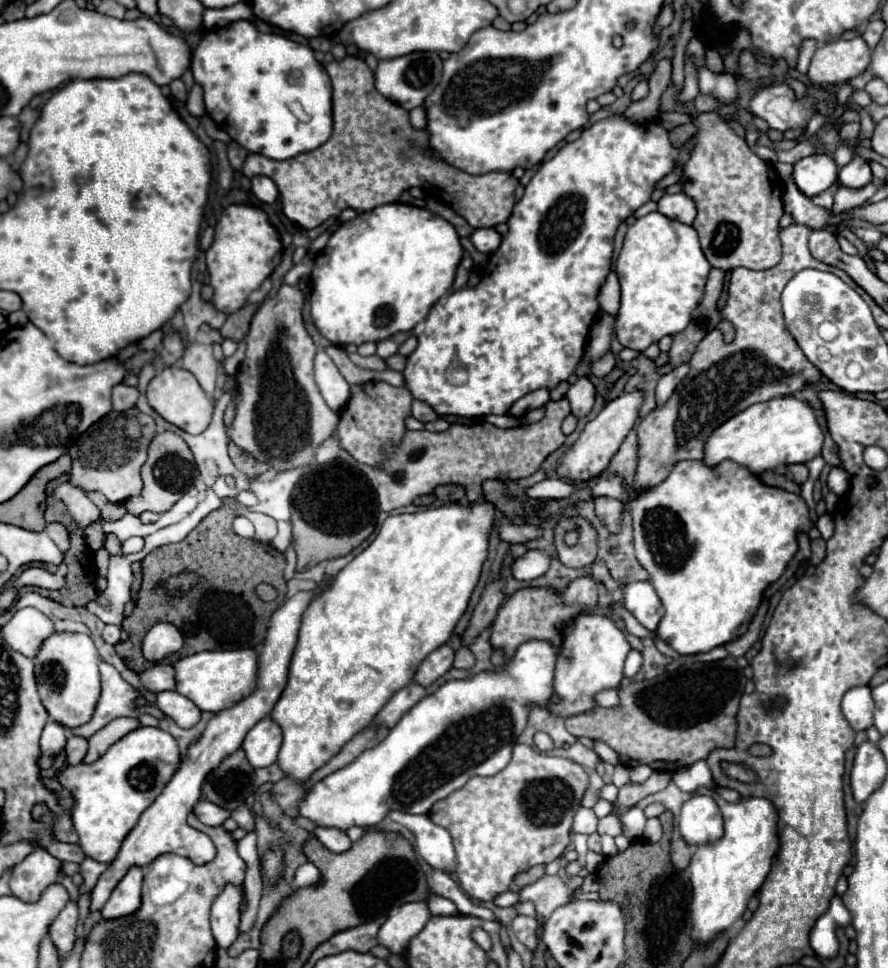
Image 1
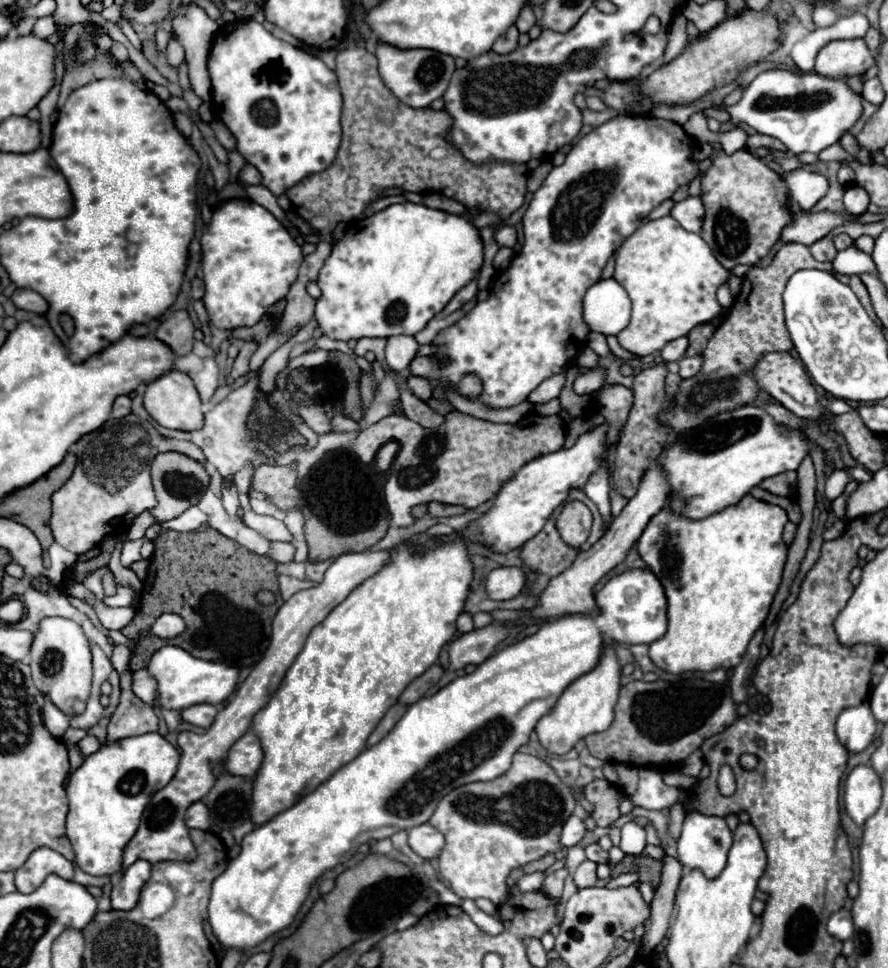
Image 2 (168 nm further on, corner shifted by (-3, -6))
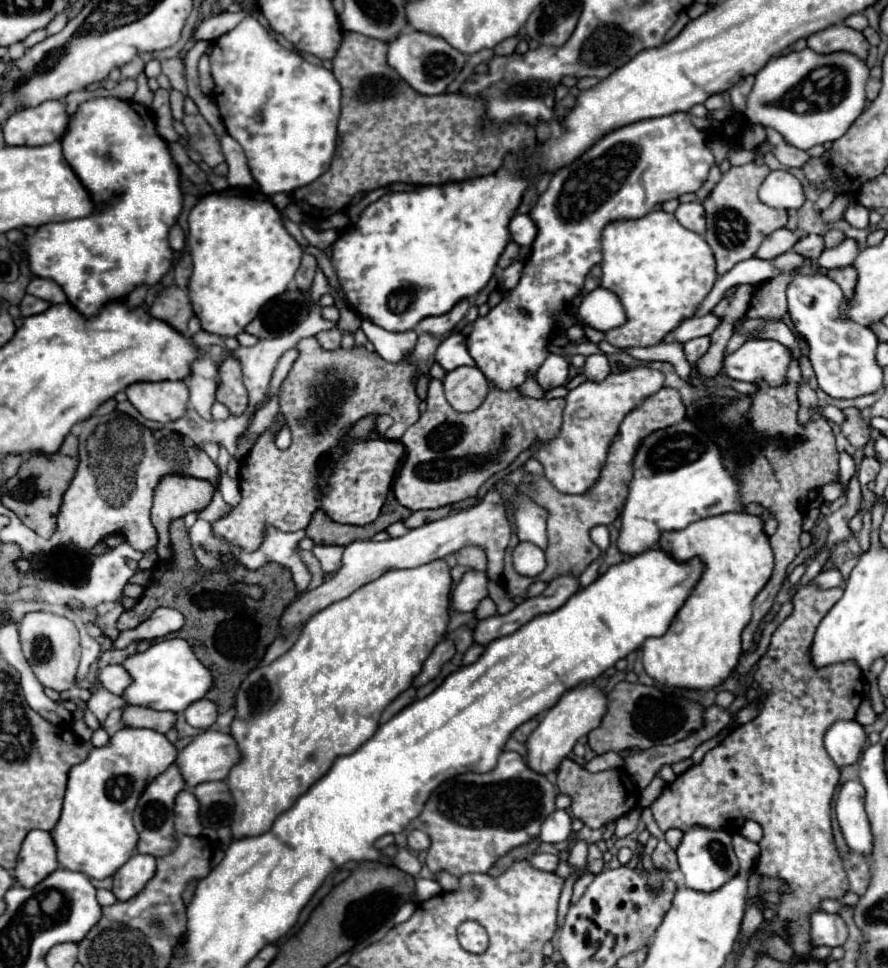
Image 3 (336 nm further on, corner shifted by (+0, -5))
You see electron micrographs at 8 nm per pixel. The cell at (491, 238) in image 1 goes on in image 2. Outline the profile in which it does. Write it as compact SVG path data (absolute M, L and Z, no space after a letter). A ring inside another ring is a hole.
M503 226L503 228L499 228L499 230L495 232L495 242L497 242L499 246L509 246L509 248L513 248L513 244L517 242L517 232L515 232L515 228L513 228L513 226Z

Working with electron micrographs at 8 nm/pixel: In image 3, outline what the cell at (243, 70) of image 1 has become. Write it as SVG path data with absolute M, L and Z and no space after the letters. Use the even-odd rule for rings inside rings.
M246 15L230 33L214 41L210 65L214 79L212 97L218 105L226 131L242 145L252 177L258 181L264 195L272 197L276 193L292 193L318 179L330 167L340 117L340 83L332 71L282 47L252 15Z

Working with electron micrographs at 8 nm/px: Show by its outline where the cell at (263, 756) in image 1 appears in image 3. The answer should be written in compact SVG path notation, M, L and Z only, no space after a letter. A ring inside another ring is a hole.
M202 731L188 743L176 759L186 789L194 789L204 781L226 779L230 767L238 763L240 753L234 739L228 733Z

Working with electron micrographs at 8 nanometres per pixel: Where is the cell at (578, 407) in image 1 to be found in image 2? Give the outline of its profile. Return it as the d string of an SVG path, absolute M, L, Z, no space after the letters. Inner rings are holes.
M593 368L593 370L577 376L577 380L575 380L575 384L573 384L573 390L575 390L575 394L583 396L583 394L593 394L593 392L597 392L603 384L605 384L605 374L603 374L603 370L601 370L601 368Z

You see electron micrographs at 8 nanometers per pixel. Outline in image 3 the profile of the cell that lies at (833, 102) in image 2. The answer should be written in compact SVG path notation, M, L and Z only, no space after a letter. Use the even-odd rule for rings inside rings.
M810 47L802 51L790 51L788 55L774 57L766 63L762 71L756 73L756 83L752 87L752 93L748 95L748 107L746 107L746 119L756 125L772 127L776 129L790 145L806 151L814 145L824 145L840 139L848 127L856 121L856 117L864 111L866 105L866 79L870 75L870 67L864 59L858 59L856 55L848 51L836 51L830 55L822 55L816 51L810 51ZM826 67L826 75L818 77L814 75L816 69Z

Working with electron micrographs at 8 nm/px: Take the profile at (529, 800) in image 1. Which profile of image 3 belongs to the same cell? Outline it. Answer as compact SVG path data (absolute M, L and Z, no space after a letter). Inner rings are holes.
M502 751L492 771L462 773L442 783L412 827L426 831L432 841L426 855L432 873L448 871L456 877L486 873L498 857L538 837L542 821L556 809L554 799L554 787L544 775L532 771L518 753Z

